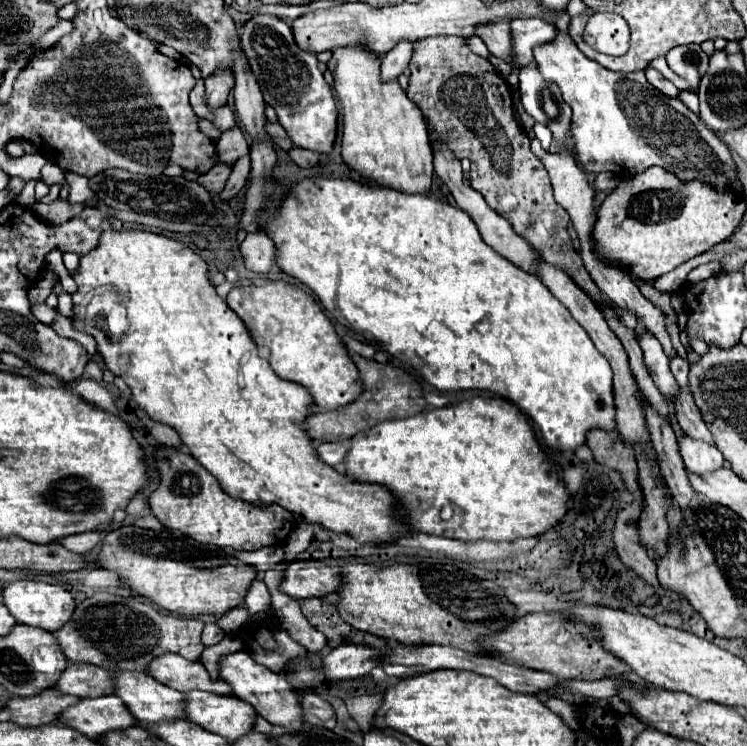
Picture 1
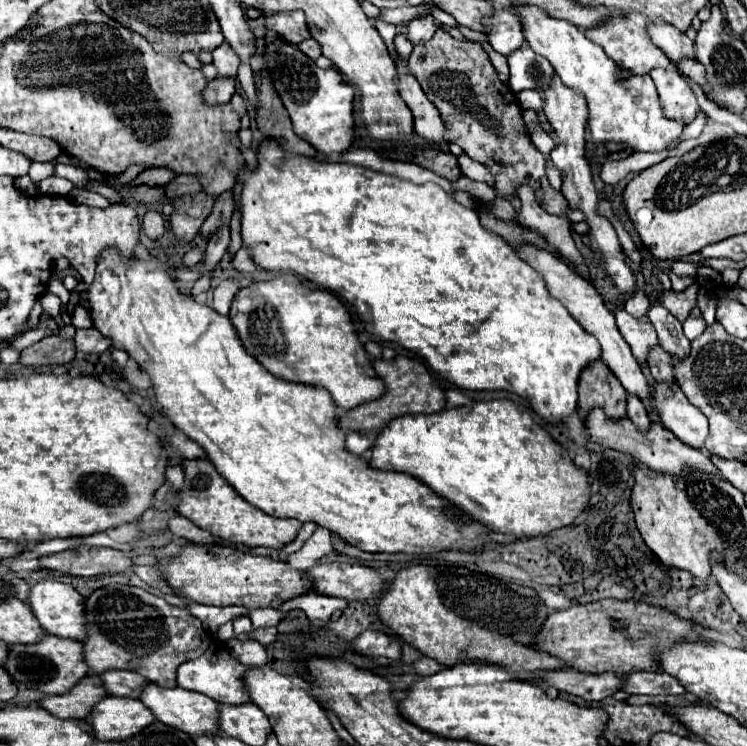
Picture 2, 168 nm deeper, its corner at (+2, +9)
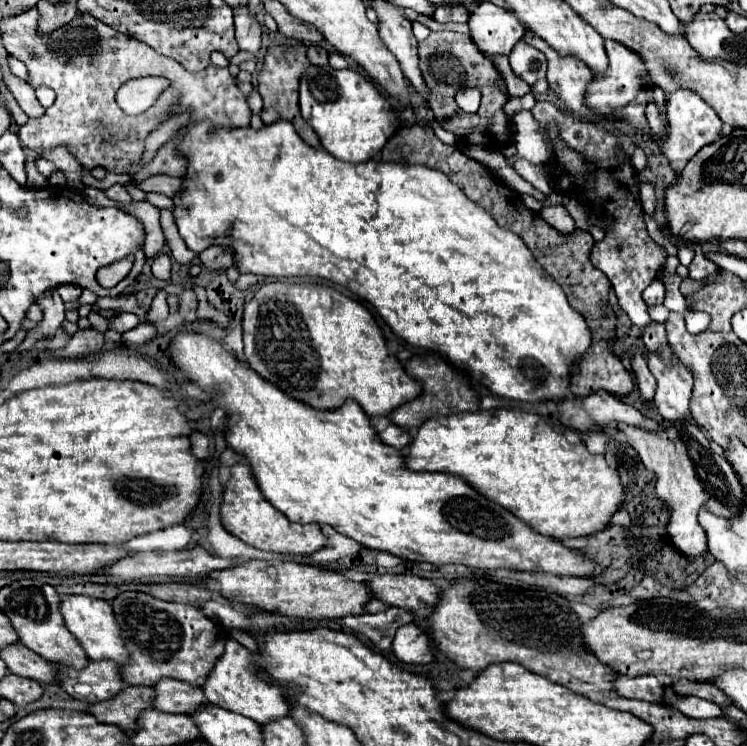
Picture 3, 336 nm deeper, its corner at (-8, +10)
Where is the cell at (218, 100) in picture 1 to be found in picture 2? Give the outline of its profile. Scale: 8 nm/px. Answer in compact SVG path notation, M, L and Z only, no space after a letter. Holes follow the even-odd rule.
M227 40L213 52L213 64L217 66L217 72L219 72L217 76L231 76L231 78L237 76L239 58Z

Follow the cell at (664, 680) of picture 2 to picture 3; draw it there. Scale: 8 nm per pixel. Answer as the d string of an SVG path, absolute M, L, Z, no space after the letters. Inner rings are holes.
M675 681L671 689L679 695L693 695L707 701L713 701L717 705L729 705L731 701L713 685L713 683L699 683L699 681Z

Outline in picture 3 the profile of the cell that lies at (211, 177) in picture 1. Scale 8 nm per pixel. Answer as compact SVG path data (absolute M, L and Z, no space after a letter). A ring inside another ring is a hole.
M155 175L155 177L149 177L147 181L143 181L141 185L137 185L139 189L143 191L157 191L161 195L167 195L167 197L173 197L181 191L181 179L179 177L167 177L167 175Z

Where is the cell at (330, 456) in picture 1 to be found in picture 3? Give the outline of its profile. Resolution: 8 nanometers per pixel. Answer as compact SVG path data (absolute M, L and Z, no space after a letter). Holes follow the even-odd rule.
M389 425L385 431L379 433L379 439L385 443L385 445L391 445L395 449L403 449L409 441L411 441L411 433L407 429L401 429L397 425Z

